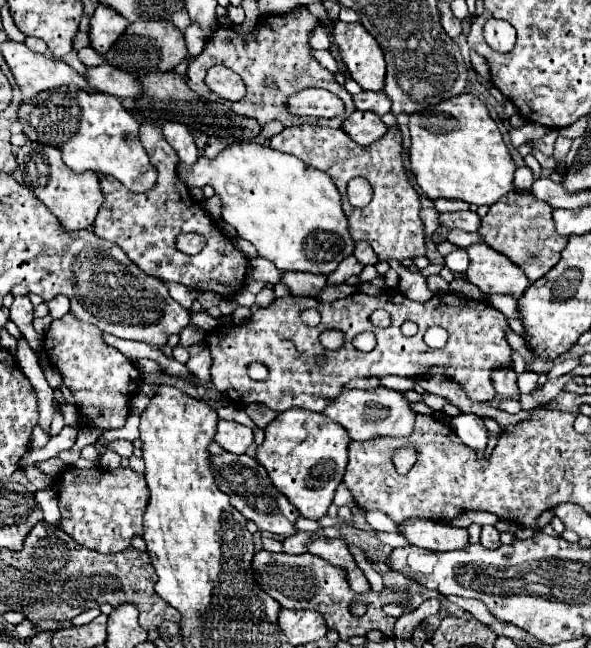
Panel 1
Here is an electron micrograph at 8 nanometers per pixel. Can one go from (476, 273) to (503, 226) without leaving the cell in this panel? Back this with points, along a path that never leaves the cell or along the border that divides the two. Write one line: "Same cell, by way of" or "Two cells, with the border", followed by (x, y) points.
Two cells, with the border (484, 241), (493, 250), (500, 252), (503, 256), (509, 258), (511, 262), (514, 262), (515, 266), (519, 266), (532, 283)

